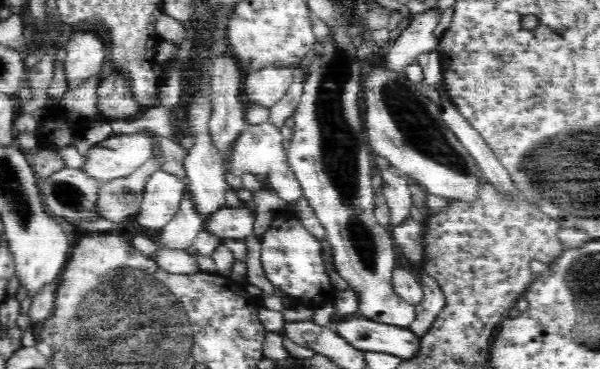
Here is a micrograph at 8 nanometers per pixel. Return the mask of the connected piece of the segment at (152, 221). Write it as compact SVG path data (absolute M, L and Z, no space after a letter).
M158 171L147 182L141 210L137 214L138 224L151 230L166 226L180 212L184 199L188 199L186 179Z

